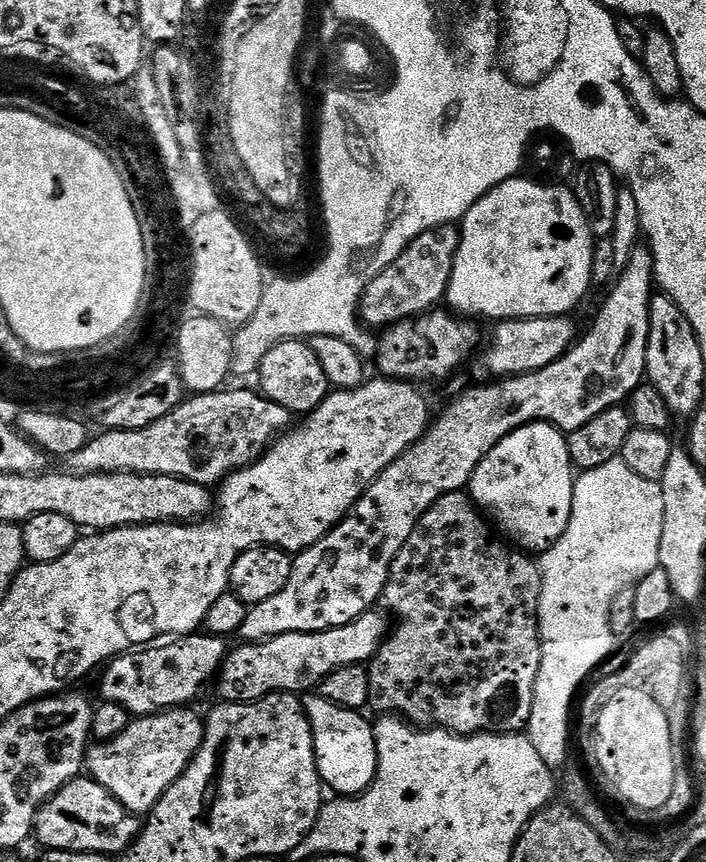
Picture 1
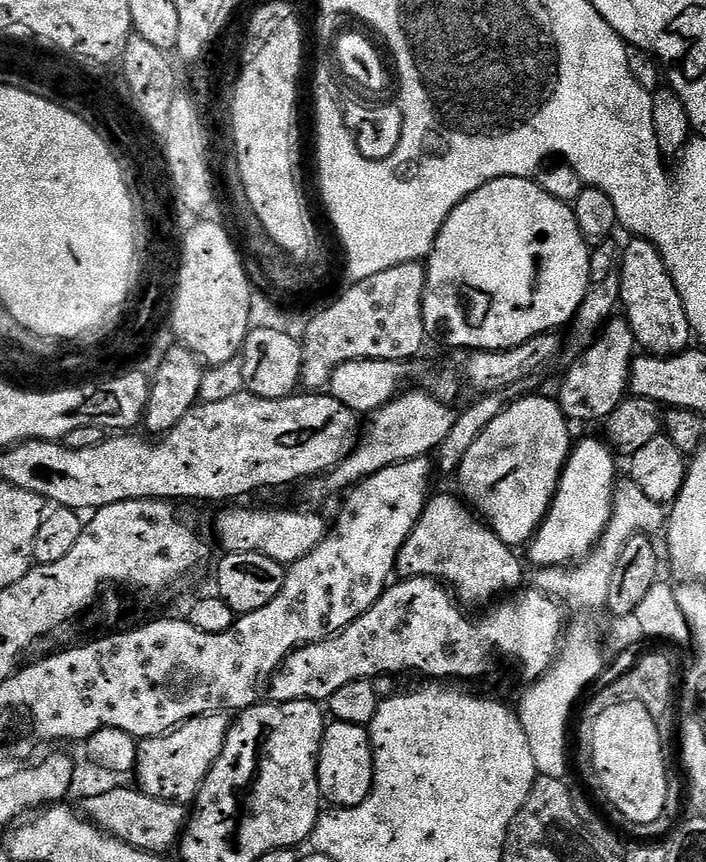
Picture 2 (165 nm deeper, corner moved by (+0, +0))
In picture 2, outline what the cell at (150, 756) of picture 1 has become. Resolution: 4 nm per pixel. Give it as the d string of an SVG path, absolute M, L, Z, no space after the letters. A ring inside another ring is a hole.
M212 712L209 716L190 718L165 736L151 736L139 741L136 746L134 777L140 791L150 794L150 798L191 805L206 774L210 774L218 754L222 754L229 723L225 713Z

